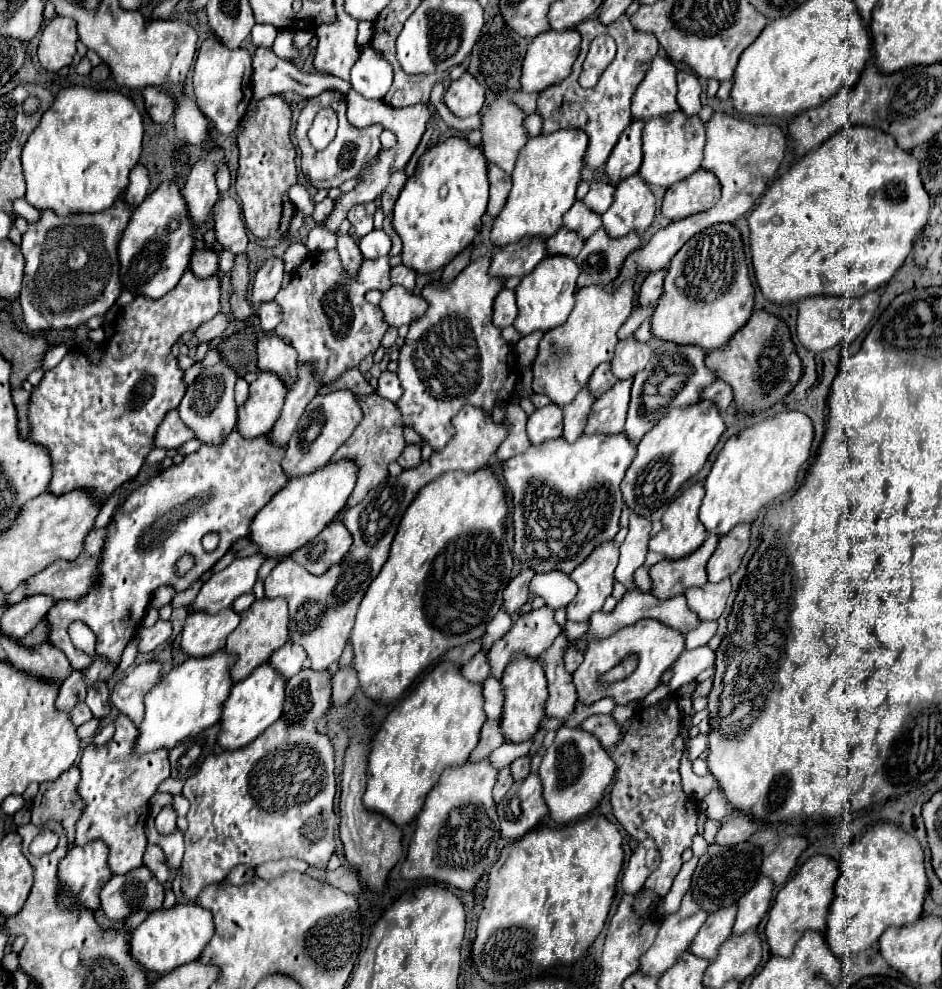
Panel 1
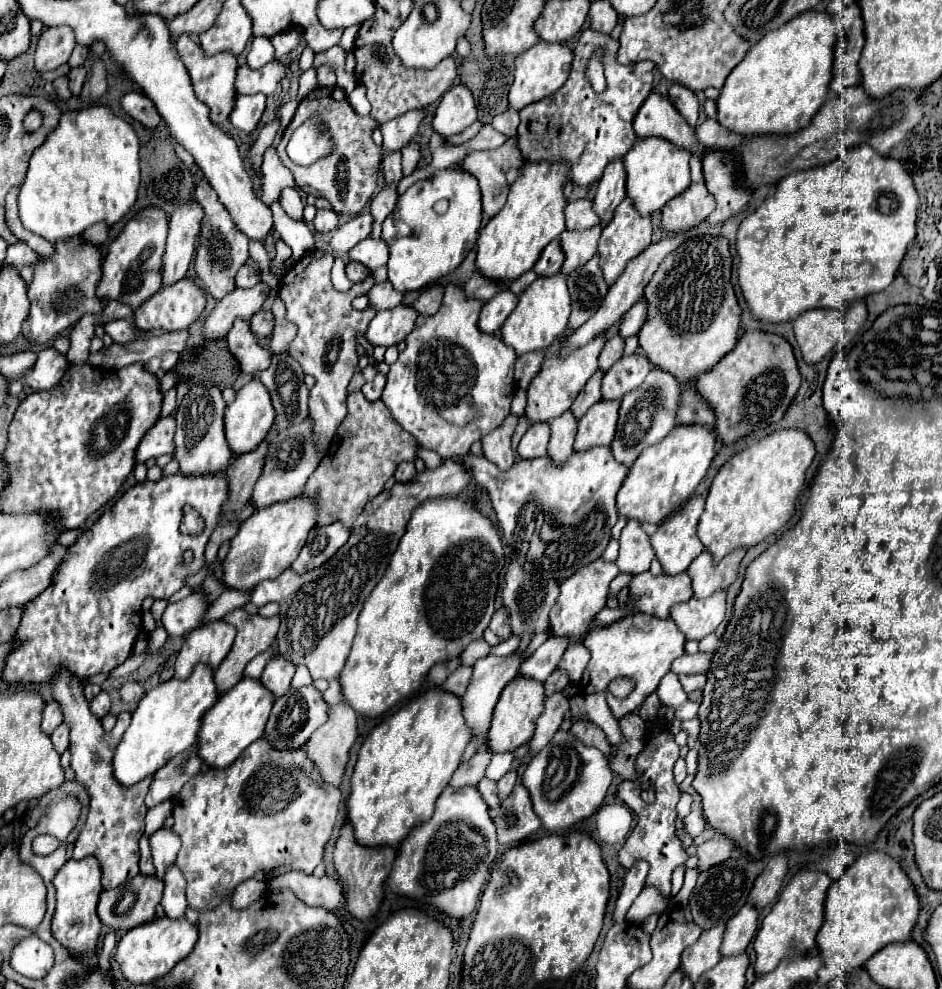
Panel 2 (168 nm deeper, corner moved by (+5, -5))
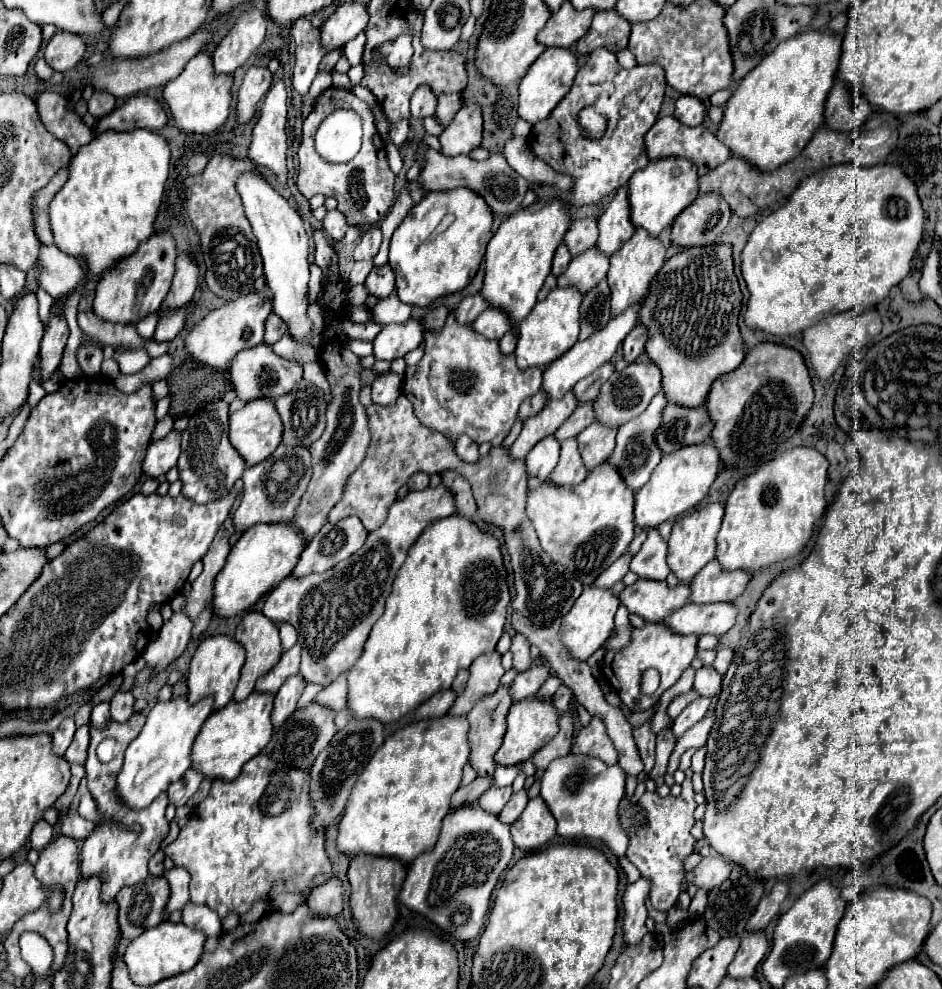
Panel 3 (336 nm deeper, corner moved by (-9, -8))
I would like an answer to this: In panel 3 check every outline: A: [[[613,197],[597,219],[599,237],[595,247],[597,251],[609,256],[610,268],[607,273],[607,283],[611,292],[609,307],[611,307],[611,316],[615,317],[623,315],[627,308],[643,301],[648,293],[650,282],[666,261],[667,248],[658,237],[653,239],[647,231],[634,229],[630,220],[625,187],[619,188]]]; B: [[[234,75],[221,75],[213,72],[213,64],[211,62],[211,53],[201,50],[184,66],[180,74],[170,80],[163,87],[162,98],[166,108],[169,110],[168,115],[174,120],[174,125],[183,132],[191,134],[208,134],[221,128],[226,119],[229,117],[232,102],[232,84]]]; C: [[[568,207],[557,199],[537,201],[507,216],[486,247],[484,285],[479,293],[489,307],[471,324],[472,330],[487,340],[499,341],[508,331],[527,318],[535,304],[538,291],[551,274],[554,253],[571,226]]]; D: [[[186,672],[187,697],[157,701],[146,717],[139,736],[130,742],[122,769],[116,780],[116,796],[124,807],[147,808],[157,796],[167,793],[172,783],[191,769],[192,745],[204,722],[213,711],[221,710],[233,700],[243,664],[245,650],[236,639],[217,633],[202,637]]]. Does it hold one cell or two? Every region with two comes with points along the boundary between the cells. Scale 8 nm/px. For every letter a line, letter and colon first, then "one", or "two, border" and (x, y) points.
A: two, border (635, 229), (619, 250), (609, 257)
B: one
C: two, border (489, 307), (497, 307), (503, 311), (514, 327)
D: two, border (187, 697), (191, 703), (195, 703), (202, 697), (209, 695), (213, 700), (213, 710)

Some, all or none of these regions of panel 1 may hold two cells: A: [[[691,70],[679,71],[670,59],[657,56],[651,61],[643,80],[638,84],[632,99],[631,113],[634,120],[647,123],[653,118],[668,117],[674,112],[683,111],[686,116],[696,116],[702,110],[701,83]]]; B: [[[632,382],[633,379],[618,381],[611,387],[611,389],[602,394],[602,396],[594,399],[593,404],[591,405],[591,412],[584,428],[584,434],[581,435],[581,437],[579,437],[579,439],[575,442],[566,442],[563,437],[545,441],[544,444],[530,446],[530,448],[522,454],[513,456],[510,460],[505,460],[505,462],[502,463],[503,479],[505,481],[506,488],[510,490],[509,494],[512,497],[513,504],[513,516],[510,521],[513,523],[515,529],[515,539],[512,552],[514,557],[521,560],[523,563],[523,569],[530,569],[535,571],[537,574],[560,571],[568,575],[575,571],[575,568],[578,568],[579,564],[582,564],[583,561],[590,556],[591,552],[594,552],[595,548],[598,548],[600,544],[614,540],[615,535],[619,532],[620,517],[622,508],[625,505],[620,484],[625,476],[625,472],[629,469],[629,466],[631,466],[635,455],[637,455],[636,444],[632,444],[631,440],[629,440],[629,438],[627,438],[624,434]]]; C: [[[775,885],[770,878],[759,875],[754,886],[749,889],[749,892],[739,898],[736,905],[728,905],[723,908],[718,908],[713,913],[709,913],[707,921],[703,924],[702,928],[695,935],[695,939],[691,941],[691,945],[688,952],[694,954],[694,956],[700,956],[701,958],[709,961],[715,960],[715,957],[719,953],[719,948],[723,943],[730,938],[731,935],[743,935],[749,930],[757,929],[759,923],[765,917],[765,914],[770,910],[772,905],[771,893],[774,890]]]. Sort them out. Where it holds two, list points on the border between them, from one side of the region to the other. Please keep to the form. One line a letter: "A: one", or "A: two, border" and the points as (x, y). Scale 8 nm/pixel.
A: two, border (678, 72), (675, 76), (675, 98), (680, 110)
B: two, border (584, 433), (604, 434), (623, 433)
C: two, border (737, 905), (735, 919), (731, 928), (732, 934)

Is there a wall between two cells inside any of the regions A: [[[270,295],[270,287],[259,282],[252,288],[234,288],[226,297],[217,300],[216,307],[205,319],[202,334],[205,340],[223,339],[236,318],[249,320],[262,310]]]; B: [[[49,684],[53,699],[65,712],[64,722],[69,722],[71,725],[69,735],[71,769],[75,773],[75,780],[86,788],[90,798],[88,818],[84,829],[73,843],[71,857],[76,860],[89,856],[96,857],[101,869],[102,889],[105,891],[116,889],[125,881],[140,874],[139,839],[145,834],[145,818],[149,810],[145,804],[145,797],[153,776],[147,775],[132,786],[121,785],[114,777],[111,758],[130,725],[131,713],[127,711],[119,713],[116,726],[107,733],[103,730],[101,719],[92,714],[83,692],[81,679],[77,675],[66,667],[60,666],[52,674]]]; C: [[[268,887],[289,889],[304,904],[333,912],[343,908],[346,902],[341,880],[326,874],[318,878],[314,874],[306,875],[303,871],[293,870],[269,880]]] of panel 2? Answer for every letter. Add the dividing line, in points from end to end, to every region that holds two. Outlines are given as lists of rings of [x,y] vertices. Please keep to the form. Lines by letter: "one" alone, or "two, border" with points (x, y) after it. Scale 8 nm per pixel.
A: one
B: one
C: one

